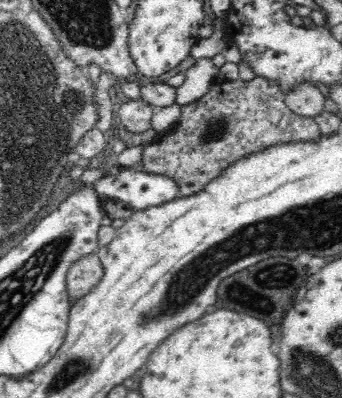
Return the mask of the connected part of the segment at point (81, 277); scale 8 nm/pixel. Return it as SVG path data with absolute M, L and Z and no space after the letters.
M97 254L81 259L68 270L67 288L70 296L80 299L90 295L104 278L104 267Z

